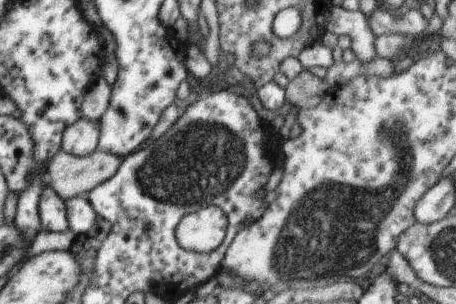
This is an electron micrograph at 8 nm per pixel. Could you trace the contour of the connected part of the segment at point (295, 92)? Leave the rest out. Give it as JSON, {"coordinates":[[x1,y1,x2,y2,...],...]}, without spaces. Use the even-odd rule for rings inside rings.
{"coordinates":[[302,70,285,87,285,103,299,108,313,108,322,101,330,85,326,79,314,76,309,70]]}

